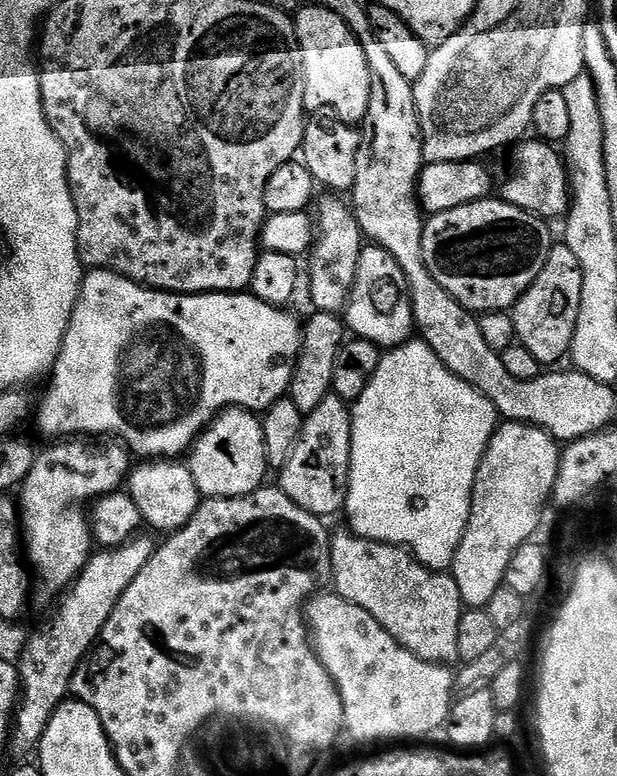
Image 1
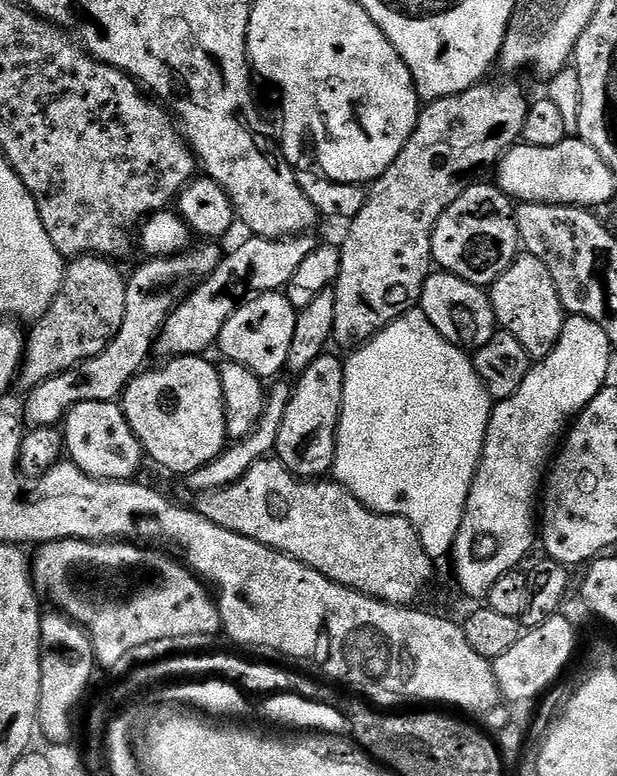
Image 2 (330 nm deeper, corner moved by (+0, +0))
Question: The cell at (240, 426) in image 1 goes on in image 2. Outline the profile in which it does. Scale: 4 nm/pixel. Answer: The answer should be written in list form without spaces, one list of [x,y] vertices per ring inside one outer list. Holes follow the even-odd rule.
[[[200,354],[165,359],[161,368],[156,368],[153,372],[141,371],[139,376],[135,376],[124,387],[122,407],[126,422],[130,422],[130,430],[134,430],[138,442],[144,447],[145,457],[161,464],[168,472],[177,472],[180,478],[187,478],[194,470],[214,462],[214,458],[218,458],[218,454],[229,443],[220,369],[215,363],[212,365],[204,359],[208,358]]]

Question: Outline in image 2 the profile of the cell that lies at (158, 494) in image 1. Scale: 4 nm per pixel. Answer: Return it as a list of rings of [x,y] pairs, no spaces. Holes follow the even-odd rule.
[[[87,400],[81,404],[75,404],[62,421],[62,433],[67,459],[95,480],[132,480],[135,472],[140,468],[140,463],[145,463],[144,447],[138,442],[134,430],[130,430],[130,422],[126,422],[123,407],[111,400],[106,402]]]

